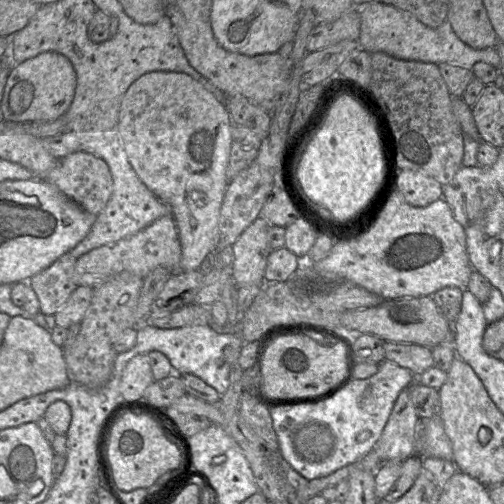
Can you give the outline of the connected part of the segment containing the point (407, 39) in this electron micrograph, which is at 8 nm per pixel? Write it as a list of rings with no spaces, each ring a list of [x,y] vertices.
[[[365,2],[353,7],[358,8],[361,19],[359,44],[369,53],[384,52],[400,60],[437,65],[450,63],[467,69],[472,69],[477,62],[485,62],[495,68],[500,65],[500,56],[494,48],[471,48],[456,36],[447,19],[433,29],[420,22],[412,13],[382,2]]]

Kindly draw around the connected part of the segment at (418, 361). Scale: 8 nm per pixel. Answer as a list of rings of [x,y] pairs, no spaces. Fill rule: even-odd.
[[[384,343],[385,359],[410,370],[416,377],[433,367],[431,348],[417,344]]]

